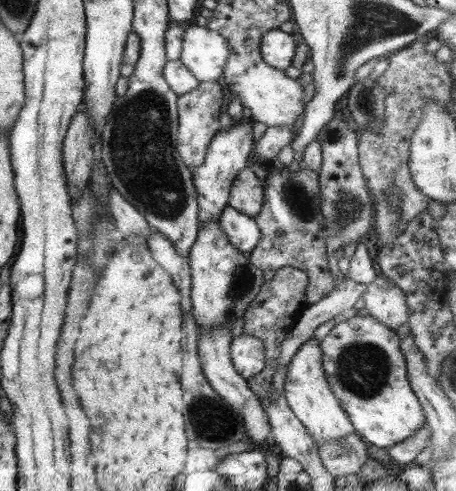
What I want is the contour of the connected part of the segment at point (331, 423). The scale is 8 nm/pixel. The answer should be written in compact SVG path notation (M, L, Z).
M317 338L308 340L301 345L301 348L297 350L293 359L288 363L287 373L283 391L288 407L305 426L305 429L308 429L307 433L316 444L324 441L335 441L354 433L351 420L347 418L346 412L341 408L327 383L322 364L321 345Z

